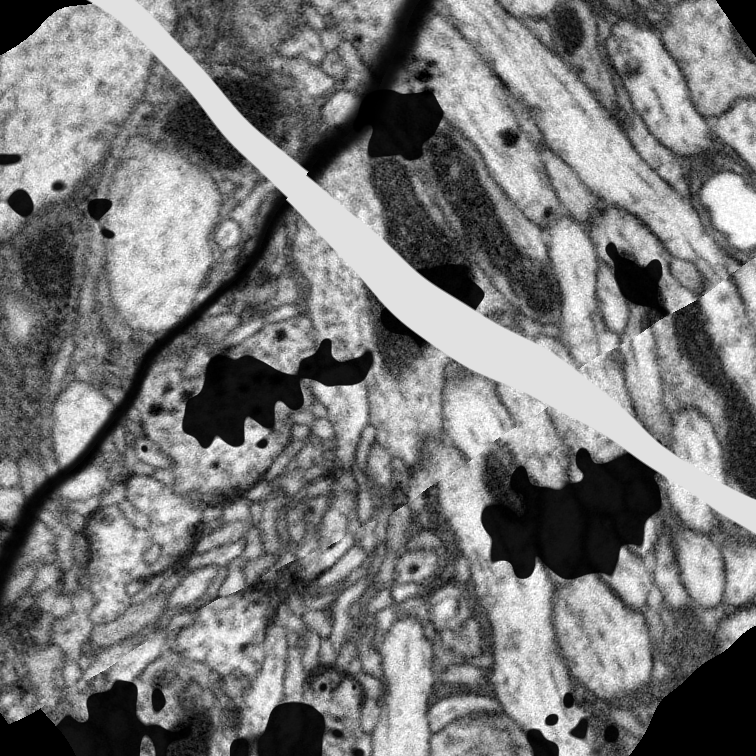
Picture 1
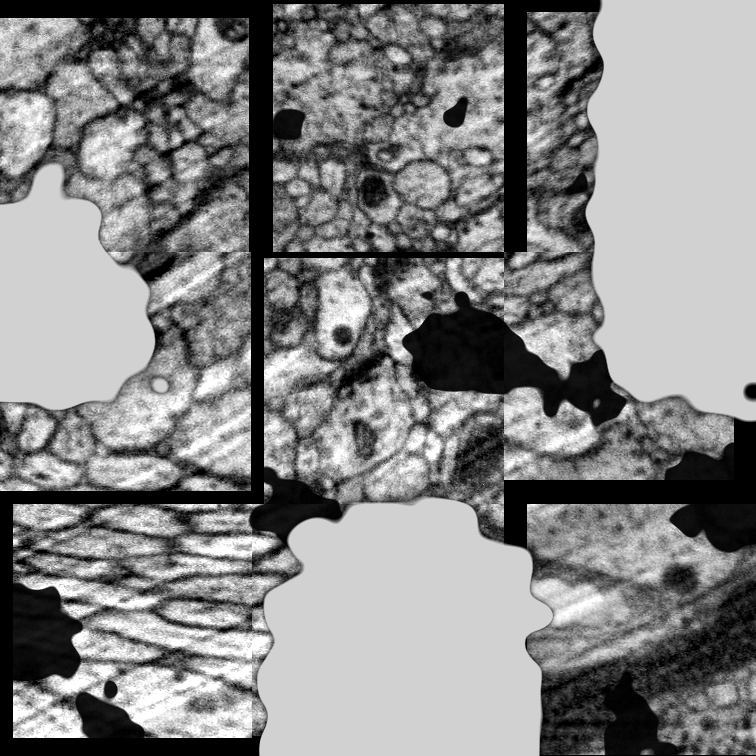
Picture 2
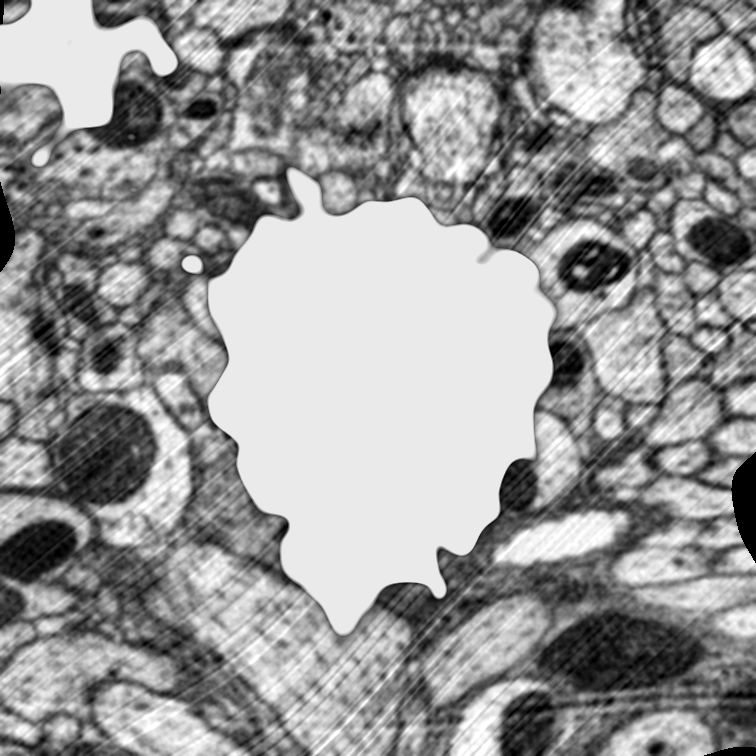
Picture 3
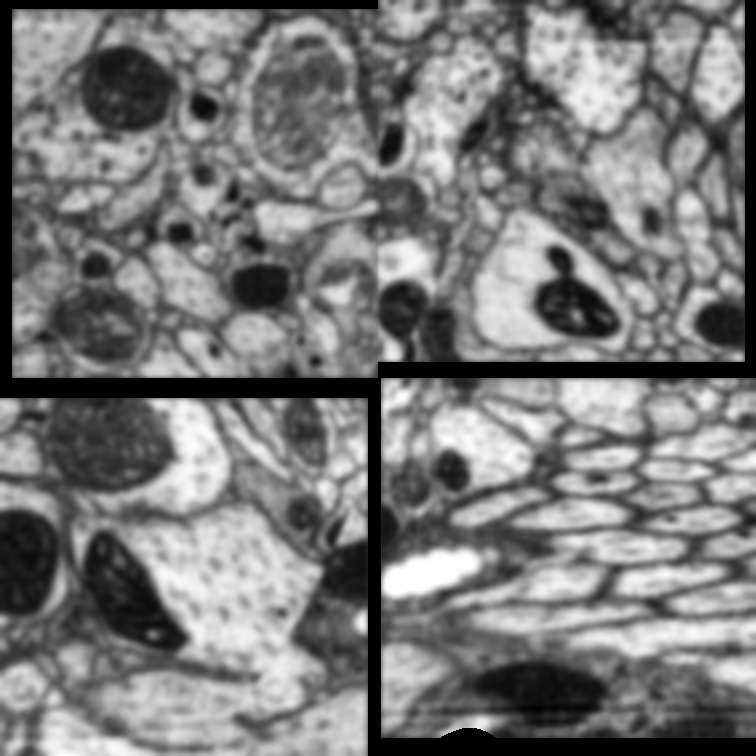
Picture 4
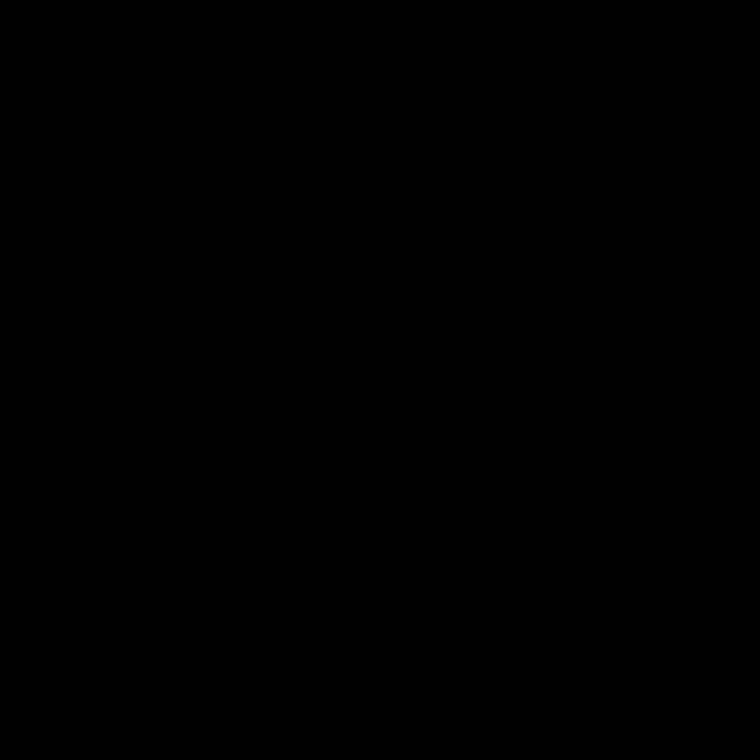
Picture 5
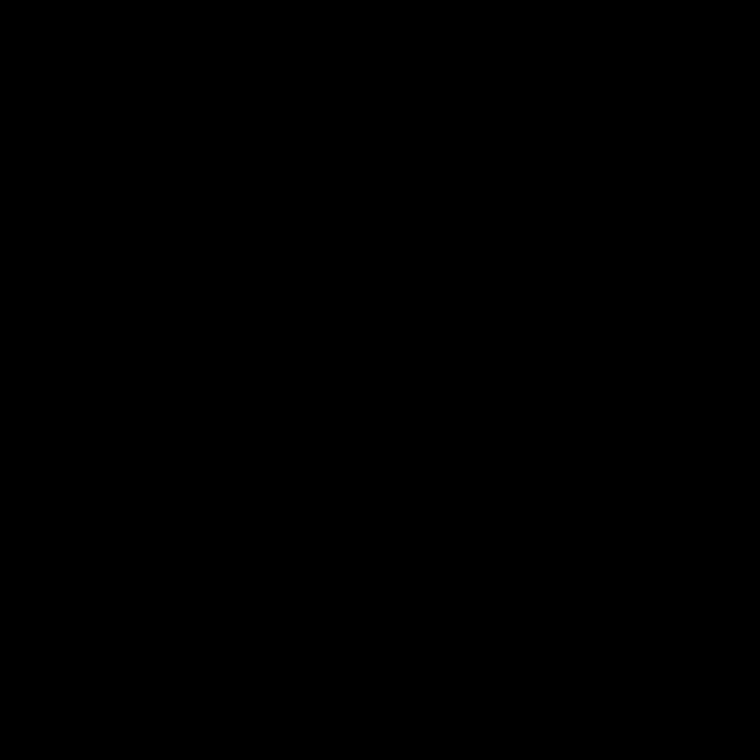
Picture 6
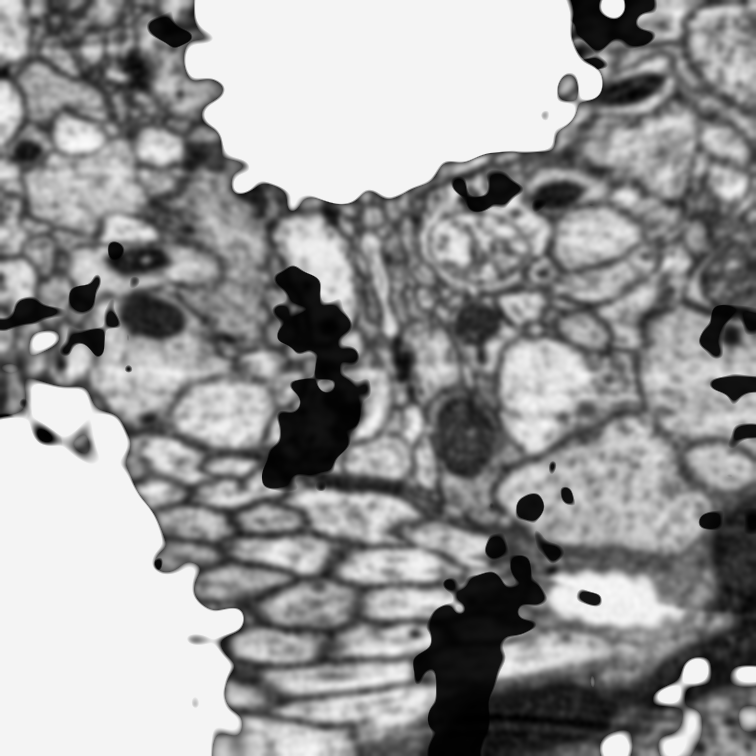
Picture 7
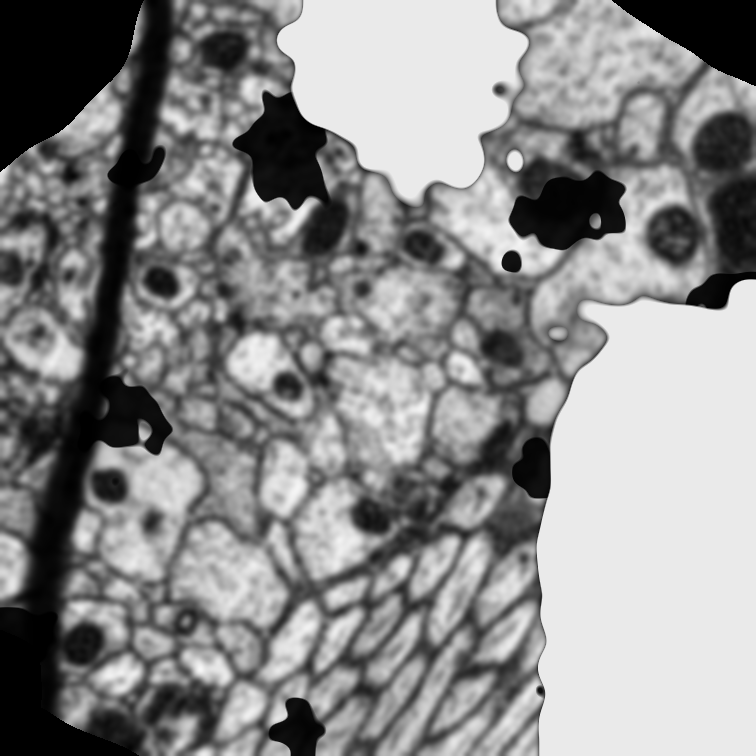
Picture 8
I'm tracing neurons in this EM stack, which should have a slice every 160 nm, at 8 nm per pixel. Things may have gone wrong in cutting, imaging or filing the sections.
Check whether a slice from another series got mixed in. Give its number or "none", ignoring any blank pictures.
1

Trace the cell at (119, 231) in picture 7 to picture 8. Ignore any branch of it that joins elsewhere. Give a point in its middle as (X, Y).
(85, 523)

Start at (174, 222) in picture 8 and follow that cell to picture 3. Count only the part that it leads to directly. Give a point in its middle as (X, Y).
(335, 195)

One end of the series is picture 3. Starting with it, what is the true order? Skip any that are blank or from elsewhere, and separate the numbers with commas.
3, 4, 8, 2, 7

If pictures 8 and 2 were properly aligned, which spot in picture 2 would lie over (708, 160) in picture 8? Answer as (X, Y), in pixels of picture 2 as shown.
(753, 574)

